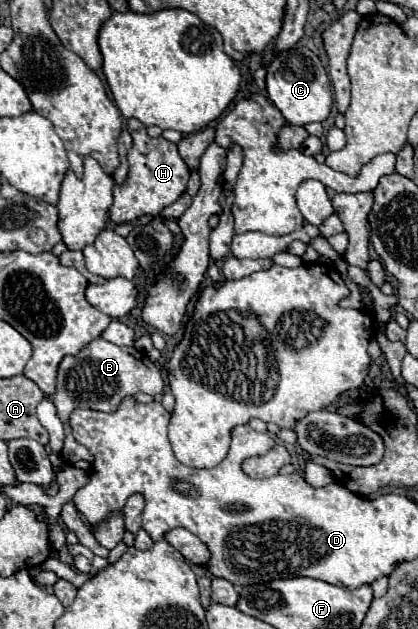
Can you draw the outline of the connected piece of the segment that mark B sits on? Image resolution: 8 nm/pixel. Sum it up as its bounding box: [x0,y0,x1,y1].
[54,338,164,464]

